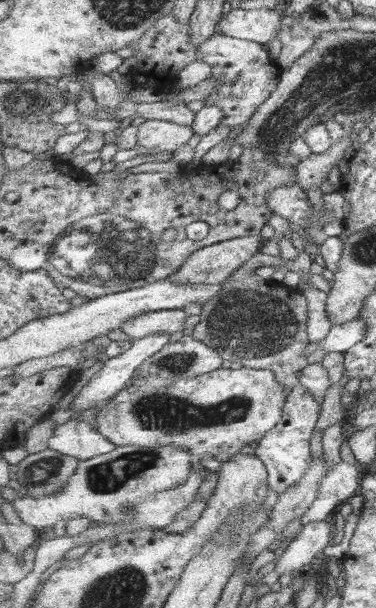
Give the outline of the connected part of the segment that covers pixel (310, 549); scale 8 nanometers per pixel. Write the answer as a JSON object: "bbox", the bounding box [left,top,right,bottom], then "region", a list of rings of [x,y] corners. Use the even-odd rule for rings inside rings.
{"bbox":[273,518,334,576],"region":[[[332,518],[308,523],[286,547],[273,571],[278,575],[289,573],[291,576],[307,572],[309,563],[321,556],[321,551],[329,545],[334,527]]]}

